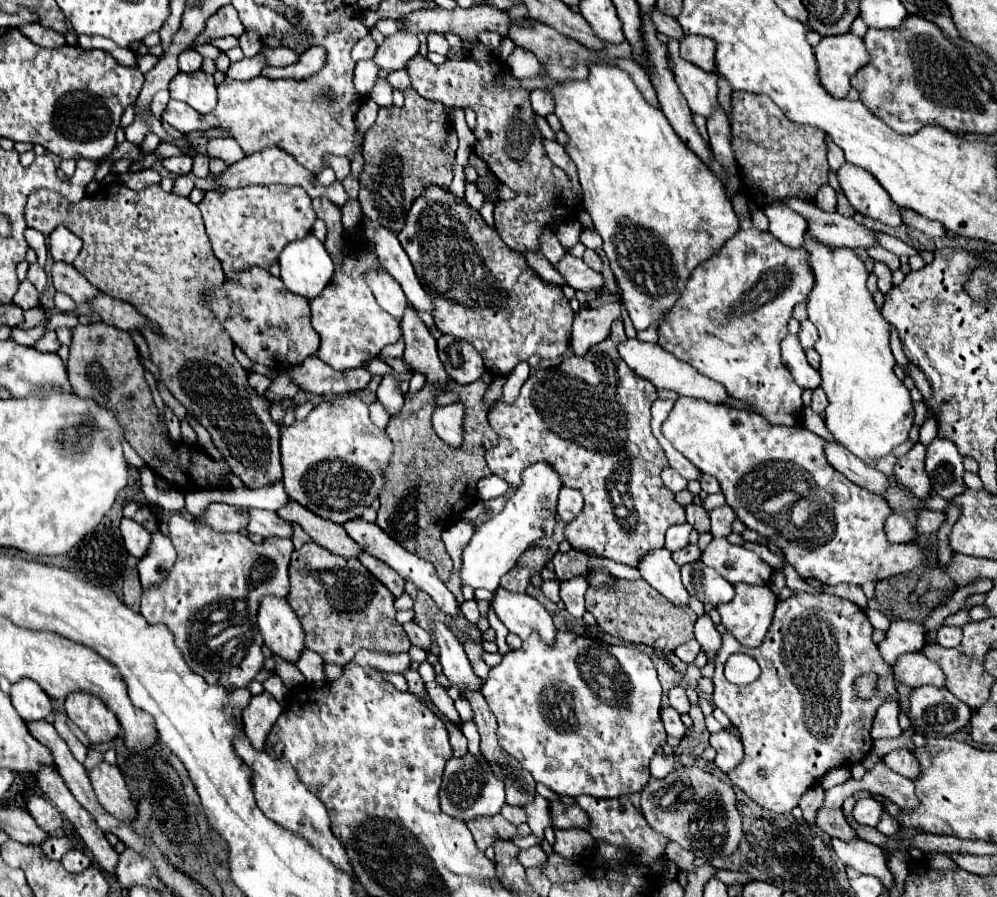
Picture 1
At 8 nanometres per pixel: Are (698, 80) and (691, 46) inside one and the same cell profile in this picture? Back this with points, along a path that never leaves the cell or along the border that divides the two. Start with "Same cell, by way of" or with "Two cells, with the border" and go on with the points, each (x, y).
Two cells, with the border (679, 40), (679, 54), (681, 58), (701, 67), (704, 71), (715, 71)

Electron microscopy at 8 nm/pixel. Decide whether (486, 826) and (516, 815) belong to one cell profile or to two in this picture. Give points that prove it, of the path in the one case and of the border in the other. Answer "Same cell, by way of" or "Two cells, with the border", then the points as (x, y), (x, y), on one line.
Two cells, with the border (500, 814), (502, 815), (502, 817), (504, 817), (504, 819), (507, 819), (510, 823), (512, 823), (512, 825), (515, 825), (517, 828)

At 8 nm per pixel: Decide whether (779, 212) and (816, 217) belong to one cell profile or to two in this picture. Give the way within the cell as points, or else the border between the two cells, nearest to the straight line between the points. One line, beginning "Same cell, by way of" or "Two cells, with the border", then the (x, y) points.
Two cells, with the border (786, 202), (786, 205), (793, 211), (800, 213), (800, 215), (808, 219), (809, 225), (804, 233), (805, 239)

